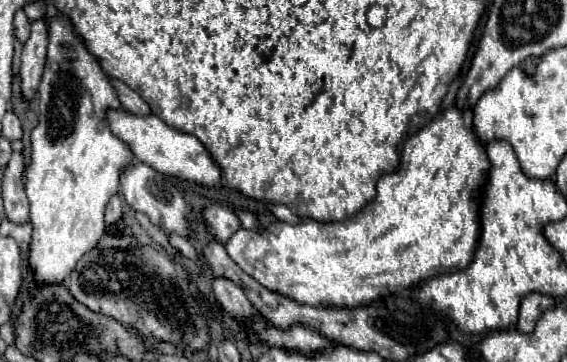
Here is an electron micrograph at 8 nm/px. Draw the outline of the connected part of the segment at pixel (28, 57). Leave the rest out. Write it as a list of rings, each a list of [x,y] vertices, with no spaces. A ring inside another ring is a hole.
[[[33,21],[31,37],[27,39],[21,53],[21,95],[31,101],[39,87],[47,53],[47,25],[45,21]]]

